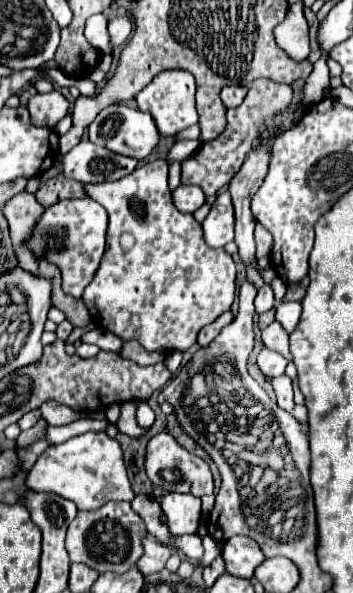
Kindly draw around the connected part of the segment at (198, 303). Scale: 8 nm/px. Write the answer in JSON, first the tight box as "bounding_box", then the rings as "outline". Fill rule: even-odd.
{"bounding_box":[82,160,236,352],"outline":[[[152,160],[138,166],[134,172],[130,172],[130,176],[124,176],[122,180],[86,184],[84,188],[86,194],[102,204],[110,216],[106,252],[94,280],[86,286],[82,296],[94,324],[98,328],[110,330],[122,340],[136,338],[148,352],[184,352],[194,346],[198,332],[214,322],[222,312],[230,310],[236,296],[236,266],[224,248],[212,250],[206,246],[202,238],[202,226],[194,220],[192,214],[184,214],[172,204],[172,194],[168,188],[168,162]],[[122,232],[130,232],[136,238],[132,250],[128,252],[124,252],[118,242]]]}

